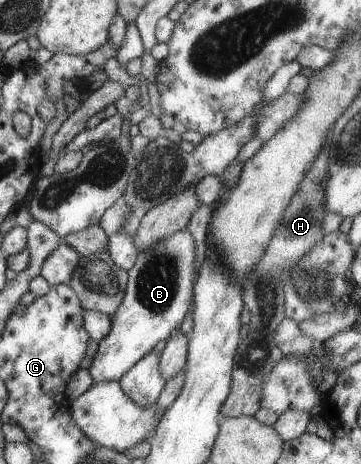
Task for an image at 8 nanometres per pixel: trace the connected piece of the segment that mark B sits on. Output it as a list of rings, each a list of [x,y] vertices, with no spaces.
[[[186,228],[136,254],[134,265],[126,271],[127,282],[120,305],[110,316],[109,331],[97,342],[88,368],[92,384],[117,382],[158,341],[164,341],[172,329],[180,325],[190,307],[194,264],[197,263],[195,257],[194,239]]]

